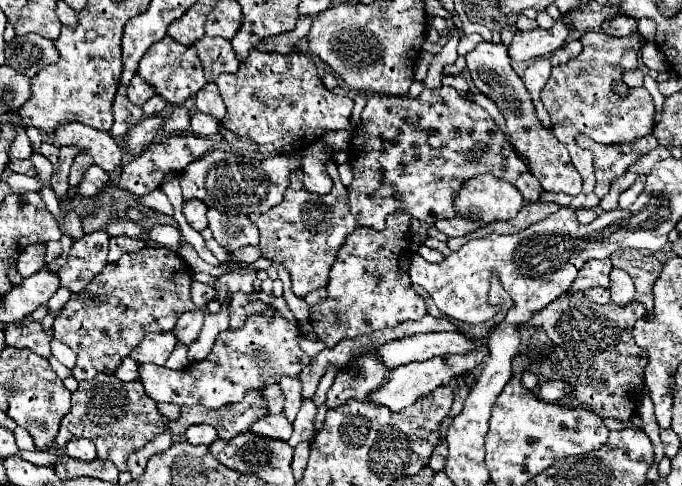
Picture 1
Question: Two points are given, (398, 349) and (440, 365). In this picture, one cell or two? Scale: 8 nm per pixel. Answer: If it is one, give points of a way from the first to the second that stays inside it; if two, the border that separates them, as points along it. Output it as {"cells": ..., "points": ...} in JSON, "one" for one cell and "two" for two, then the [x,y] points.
{"cells":"two","points":[[390,371],[405,364],[424,362],[435,356],[466,354],[483,347]]}

